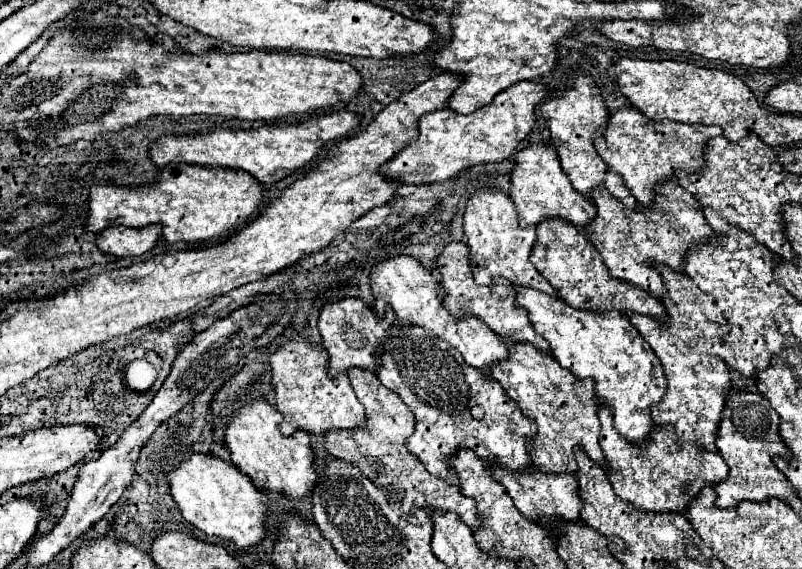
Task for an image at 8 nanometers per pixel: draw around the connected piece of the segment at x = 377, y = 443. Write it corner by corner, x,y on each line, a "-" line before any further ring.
350,367
346,373
350,377
354,393
358,395
358,401
366,409
366,423
364,427
354,429
328,429
324,433
324,447
334,457
358,465
358,469
370,481
376,481
376,485
404,491
404,511
410,511
414,505
420,505
424,509
456,511
464,519
464,523
474,529
480,521
476,517
476,503
472,501
472,497
464,497
456,485
448,485
444,479
428,473
422,461
414,453
408,453
404,441
414,433
414,417
406,403
394,391
384,389
384,385
380,385
380,381
376,381
376,375
368,369

